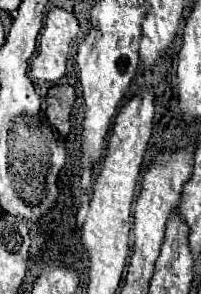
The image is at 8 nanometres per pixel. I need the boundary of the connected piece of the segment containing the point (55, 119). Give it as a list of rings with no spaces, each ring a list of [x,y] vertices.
[[[53,85],[47,91],[47,107],[45,107],[45,115],[47,121],[61,133],[67,135],[69,133],[69,115],[71,115],[71,105],[75,101],[75,89],[71,85]]]

